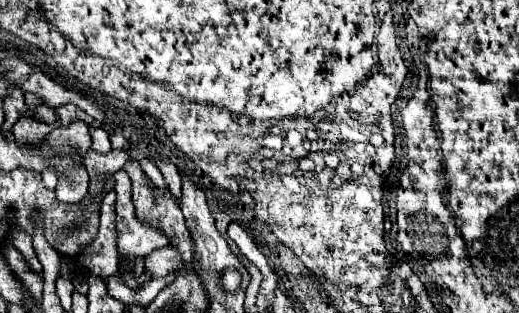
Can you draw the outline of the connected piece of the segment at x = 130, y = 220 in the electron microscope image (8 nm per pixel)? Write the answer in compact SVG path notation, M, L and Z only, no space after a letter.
M121 170L115 178L115 230L117 230L117 252L119 262L125 266L133 266L139 256L145 252L153 252L155 248L167 246L167 236L155 228L147 228L135 216L133 200L131 200L131 182Z

